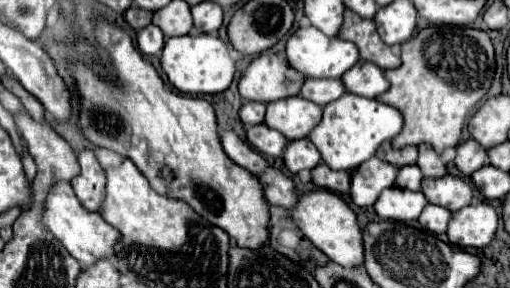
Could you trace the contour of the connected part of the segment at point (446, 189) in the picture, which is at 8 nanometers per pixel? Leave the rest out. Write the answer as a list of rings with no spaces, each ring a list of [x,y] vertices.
[[[443,175],[439,179],[423,179],[421,191],[429,203],[447,207],[453,213],[469,205],[473,197],[471,185],[465,183],[461,177],[453,177],[453,175]]]

